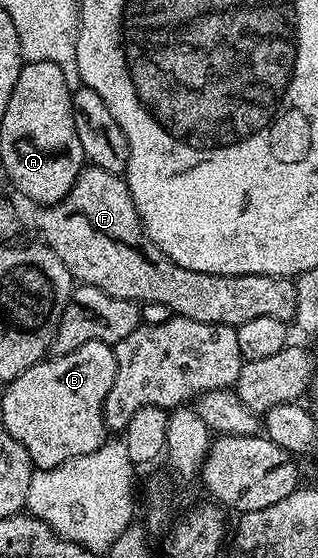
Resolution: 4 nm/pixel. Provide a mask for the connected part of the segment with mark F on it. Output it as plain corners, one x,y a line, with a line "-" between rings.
93,166
83,167
81,174
76,178
76,182
72,186
72,190
68,190
68,194
59,204
52,204
41,209
42,212
38,216
38,228
42,231
41,239
47,246
58,255
60,262
64,262
64,266
68,266
68,270
73,274
75,281
83,284
91,284
100,290
104,290
104,294
108,294
117,300
133,300
139,305
148,302
160,302
163,306
168,306
171,313
183,316
189,320
196,322
208,322
209,324
228,324
237,326
244,322
249,322
251,318
280,318
281,320
290,322
295,319
297,314
297,286
295,281
288,276
269,276
268,274
244,274
243,276
221,276
220,274
208,274
207,272
197,272
196,270
188,270
184,266
180,266
176,262
172,262
172,258
168,258
156,245
148,238
148,234
142,229
142,220
138,217
138,211
134,209
132,202
132,194
128,190
125,179
116,174
108,174
108,170
100,170

